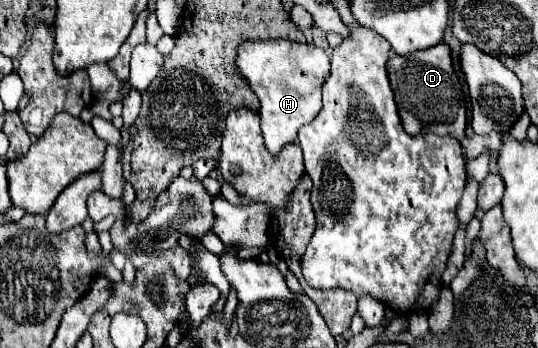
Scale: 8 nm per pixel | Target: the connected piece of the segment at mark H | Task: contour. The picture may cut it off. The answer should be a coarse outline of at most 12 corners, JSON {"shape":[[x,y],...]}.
{"shape":[[291,39],[245,41],[235,67],[279,155],[317,117],[329,55]]}

